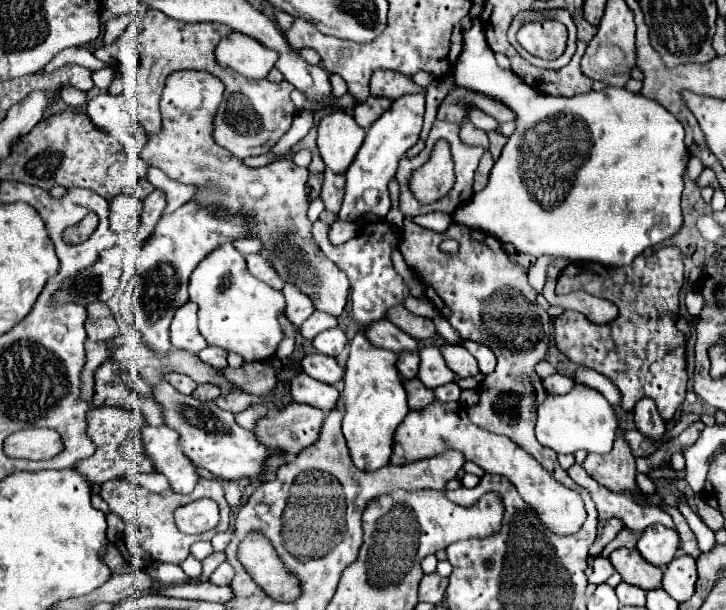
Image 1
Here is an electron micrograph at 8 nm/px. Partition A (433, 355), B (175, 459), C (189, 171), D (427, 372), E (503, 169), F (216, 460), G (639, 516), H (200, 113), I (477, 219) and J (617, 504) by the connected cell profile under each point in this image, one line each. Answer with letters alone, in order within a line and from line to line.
A D
B
C H
E I
F
G J

